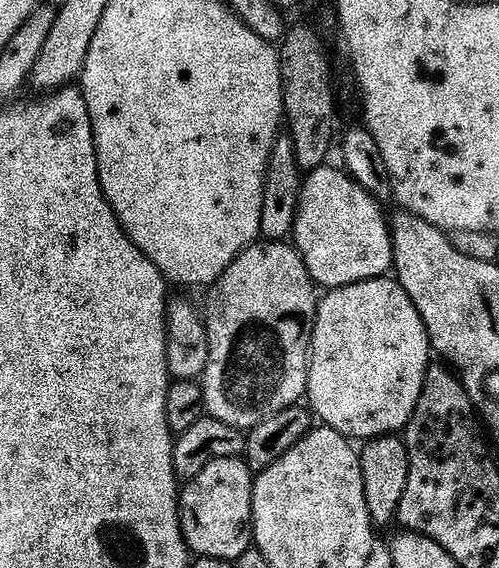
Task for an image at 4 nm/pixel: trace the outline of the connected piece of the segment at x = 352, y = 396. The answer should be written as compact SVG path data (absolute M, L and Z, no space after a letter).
M371 276L361 280L351 280L343 286L335 286L329 292L321 295L318 309L314 316L310 336L310 371L306 381L306 394L310 402L308 406L315 415L322 417L321 421L325 425L335 428L345 428L347 431L359 430L365 436L375 435L377 432L398 432L410 422L414 415L416 404L422 395L422 386L426 383L426 371L432 365L432 343L430 333L426 330L424 320L416 308L416 304L408 296L408 292L402 285L390 276Z

